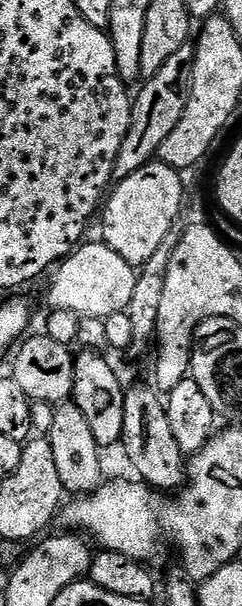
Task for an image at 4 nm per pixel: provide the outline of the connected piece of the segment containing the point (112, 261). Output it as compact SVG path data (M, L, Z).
M103 240L96 241L82 243L56 267L47 290L50 309L71 310L78 316L102 319L117 312L128 311L138 271Z

